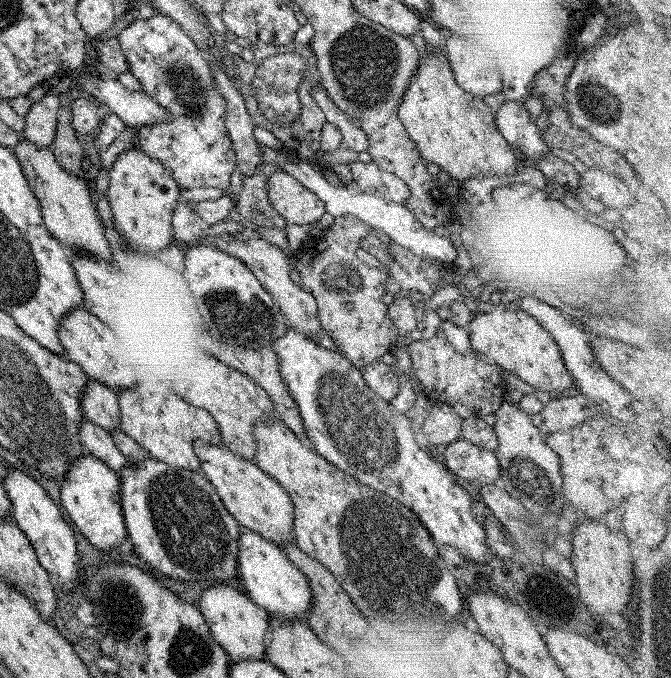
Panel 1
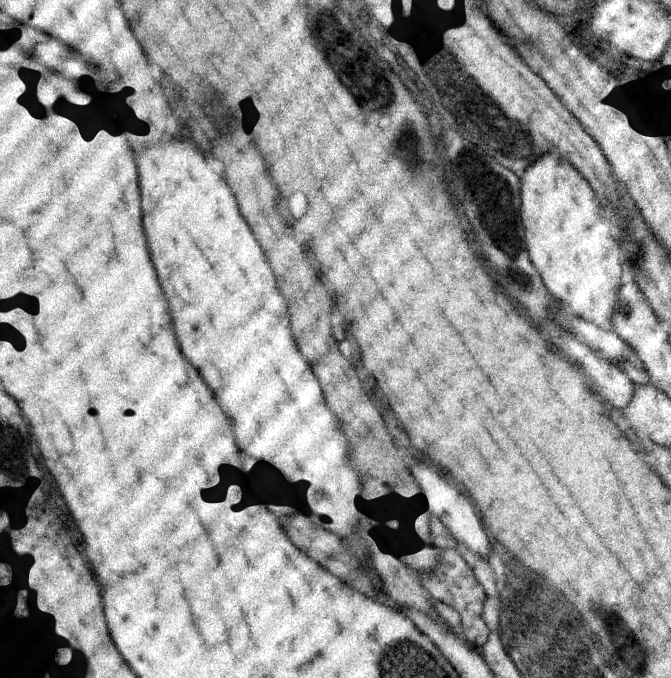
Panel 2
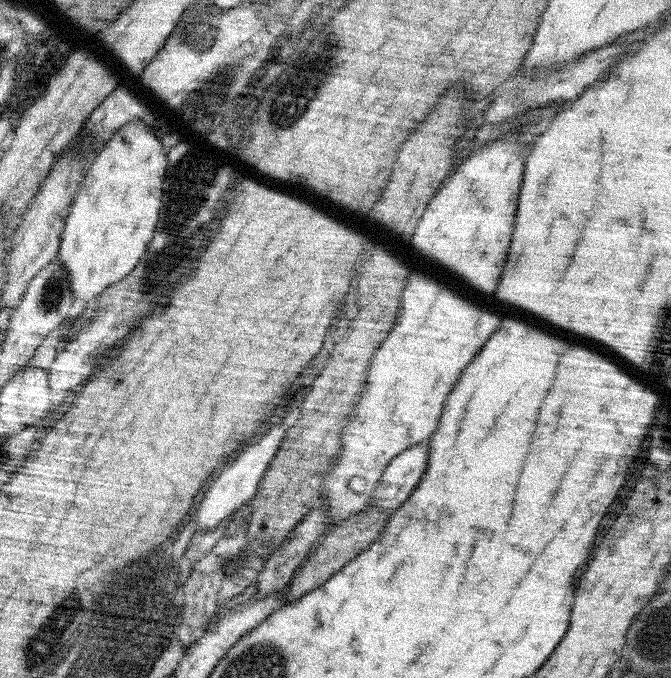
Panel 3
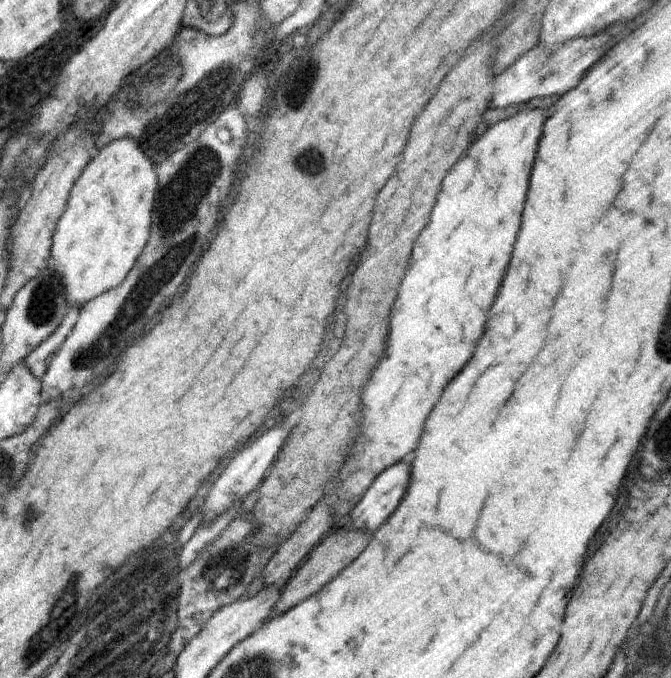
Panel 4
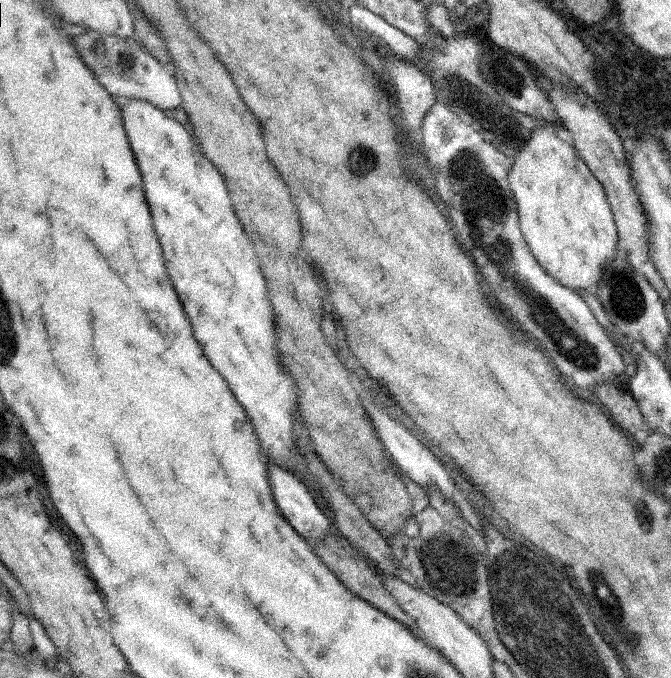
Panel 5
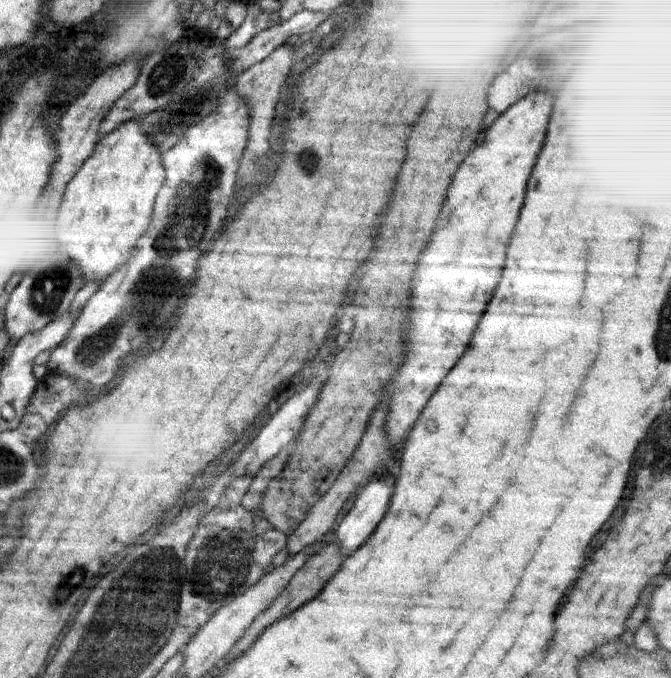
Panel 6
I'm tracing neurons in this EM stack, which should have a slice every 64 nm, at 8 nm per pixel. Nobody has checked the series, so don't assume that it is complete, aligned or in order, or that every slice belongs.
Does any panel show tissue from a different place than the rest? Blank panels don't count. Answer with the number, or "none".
1

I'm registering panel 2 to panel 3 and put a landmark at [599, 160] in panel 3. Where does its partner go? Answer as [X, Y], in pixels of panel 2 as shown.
[62, 147]

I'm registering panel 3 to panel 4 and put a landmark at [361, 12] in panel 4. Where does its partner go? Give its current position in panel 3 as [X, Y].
[351, 27]

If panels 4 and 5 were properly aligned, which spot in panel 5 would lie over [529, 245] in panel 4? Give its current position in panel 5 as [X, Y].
[141, 245]

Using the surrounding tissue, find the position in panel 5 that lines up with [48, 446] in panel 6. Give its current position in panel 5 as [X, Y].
[622, 446]

